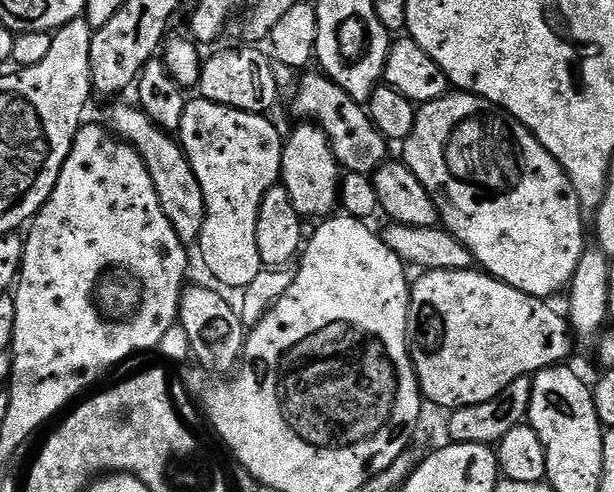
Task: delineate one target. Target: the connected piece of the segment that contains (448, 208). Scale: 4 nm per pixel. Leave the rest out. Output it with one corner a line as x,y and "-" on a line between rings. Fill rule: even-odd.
448,93
439,99
422,104
416,110
413,129
409,133
409,137
402,140
401,147
403,147
402,162
406,163
409,170
414,173
417,181
421,181
421,185
425,185
425,189
437,205
442,226
450,235
457,237
457,241
461,241
461,245
465,245
465,249
469,249
476,264
486,274
501,280
502,283
513,285
513,289
521,289
521,293
529,293
544,301
550,300
552,298
550,295
557,294
562,287
563,290
570,288
571,279
577,273
577,265
585,250
583,207
577,201
577,193
573,189
565,169
548,153
545,145
541,145
541,141
537,141
537,137
533,137
531,130
525,125
521,125
521,121
517,121
509,112
503,111
487,99
466,93

